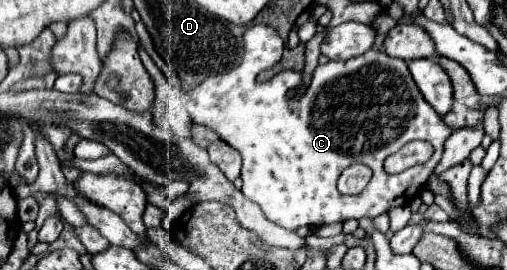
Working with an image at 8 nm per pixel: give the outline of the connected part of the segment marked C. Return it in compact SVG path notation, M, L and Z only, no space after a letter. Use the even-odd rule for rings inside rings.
M251 25L243 33L243 47L245 47L245 53L241 63L219 75L207 77L201 85L197 85L187 93L185 109L189 111L195 123L211 127L231 147L235 147L241 153L243 157L241 191L247 199L255 201L261 207L261 211L269 221L285 229L297 229L301 225L321 227L321 225L347 221L347 219L377 217L393 207L407 205L427 185L435 165L443 155L445 141L453 133L453 129L423 99L403 59L395 59L385 55L383 51L369 49L365 55L359 55L355 59L327 61L325 65L317 65L317 69L313 71L311 85L307 87L303 97L287 99L289 89L299 89L301 75L293 71L291 73L285 71L285 73L277 73L267 83L257 82L257 75L261 71L267 71L281 61L285 45L279 33L269 25ZM415 139L429 141L435 147L433 157L427 163L415 165L403 173L395 173L395 175L385 173L383 169L385 159ZM353 163L369 165L373 171L373 177L369 185L361 191L361 195L349 197L337 191L337 179L339 179L339 173L343 173L343 169L347 169Z

